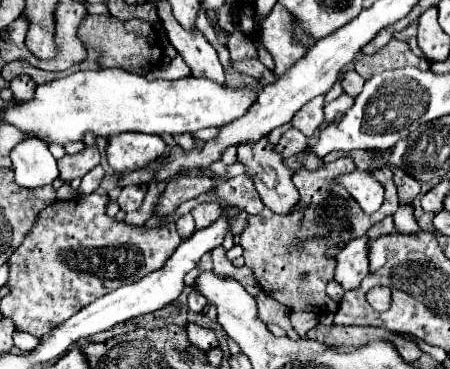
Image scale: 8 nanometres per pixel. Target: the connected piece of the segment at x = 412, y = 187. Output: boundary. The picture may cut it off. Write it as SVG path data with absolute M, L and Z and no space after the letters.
M390 166L394 173L394 183L398 187L398 197L400 203L410 203L418 193L420 193L420 183L416 179L412 179L408 173L404 173L402 169L396 169L395 166Z

